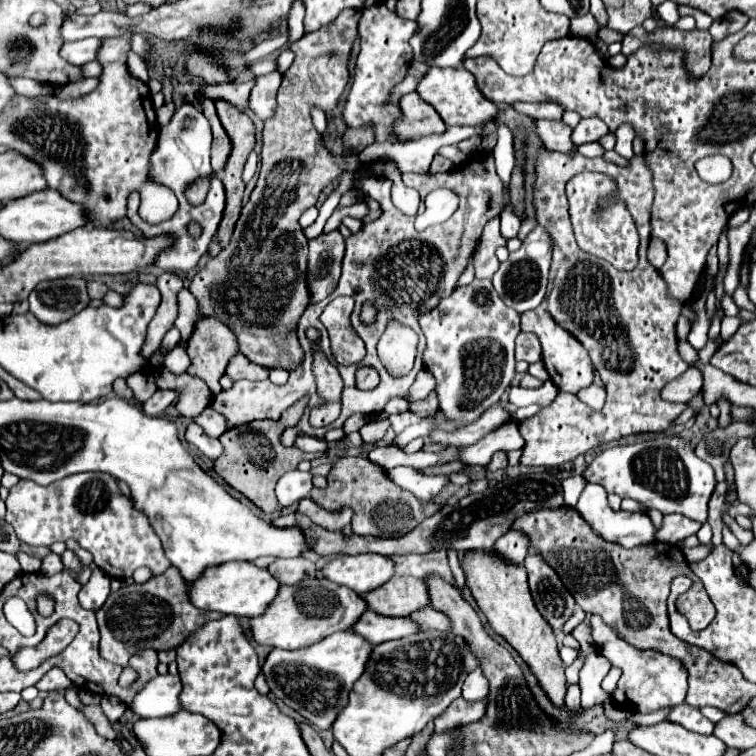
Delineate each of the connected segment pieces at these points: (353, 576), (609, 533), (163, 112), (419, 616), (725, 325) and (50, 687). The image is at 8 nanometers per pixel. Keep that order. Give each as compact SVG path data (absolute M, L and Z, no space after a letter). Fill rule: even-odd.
M337 555L321 569L323 577L353 589L355 593L367 593L393 575L393 561L383 555Z
M585 485L579 503L577 503L577 511L581 513L581 517L591 525L591 529L599 535L603 535L603 539L619 543L623 547L637 547L637 545L647 545L647 543L655 543L655 533L657 527L653 525L653 521L645 515L645 513L627 513L627 511L611 511L608 504L608 494L603 491L603 487L599 485Z
M173 102L165 103L161 108L156 110L157 123L163 127L169 123L173 114L176 111L176 106Z
M431 605L413 611L409 615L409 619L419 623L419 631L421 633L423 631L449 631L451 629L449 617L443 611L437 611L435 607L431 607Z
M723 317L723 323L721 323L721 337L727 341L741 325L741 319L739 317Z
M51 669L47 675L43 676L41 681L35 684L35 687L40 692L51 692L51 691L67 691L71 687L75 687L71 683L71 679L67 679L67 675L61 671L61 669Z

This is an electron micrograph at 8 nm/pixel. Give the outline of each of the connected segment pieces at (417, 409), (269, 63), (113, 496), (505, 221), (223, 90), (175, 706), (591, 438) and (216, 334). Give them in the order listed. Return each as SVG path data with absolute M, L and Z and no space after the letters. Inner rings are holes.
M431 391L423 401L415 401L411 403L411 411L419 417L429 417L429 415L435 415L439 411L437 407L437 393Z
M271 55L271 57L263 59L263 61L257 61L257 63L251 67L251 71L255 73L255 77L267 75L267 73L271 73L271 71L277 71L277 57Z
M79 473L79 475L69 475L67 479L61 479L59 483L51 483L47 487L37 485L35 481L29 481L29 479L21 479L17 485L9 489L5 521L13 525L15 535L27 545L49 547L55 541L75 539L83 549L87 549L93 555L95 565L113 579L129 579L137 567L151 567L153 575L159 575L171 565L167 563L163 547L157 535L151 531L151 525L147 523L147 519L143 519L143 515L139 515L139 511L131 507L129 497L123 497L119 493L117 481L111 479L111 475Z
M507 207L507 211L501 215L501 235L503 235L505 239L513 239L513 237L517 237L519 225L521 225L519 217L517 217L515 213L511 213L511 209Z
M252 79L246 83L224 83L218 85L200 85L200 92L211 99L223 98L232 104L244 108L249 108L248 96L250 89L255 85L255 80Z
M157 675L133 697L131 711L139 717L167 717L179 711L181 681L177 675Z
M543 149L537 159L537 187L533 203L537 207L539 225L547 227L553 237L553 265L549 271L547 297L539 307L520 315L520 327L521 331L535 333L541 339L543 362L560 392L541 413L517 421L519 433L525 441L519 463L553 469L601 443L609 443L625 435L663 433L671 429L675 419L687 409L687 403L663 401L661 389L685 373L689 365L679 355L675 331L683 303L669 295L667 283L647 259L653 205L651 169L645 163L617 167L599 157L587 159L579 153L559 155ZM581 171L599 171L615 177L618 186L616 197L623 199L627 205L641 237L639 265L633 273L619 271L613 265L591 265L591 255L577 247L567 213L565 185ZM593 367L599 371L607 389L607 401L599 411L592 410L576 395L570 394L579 393L593 383Z
M199 319L191 339L187 341L187 353L191 357L189 375L203 379L217 395L221 391L219 379L223 377L229 359L239 351L235 333L219 319Z

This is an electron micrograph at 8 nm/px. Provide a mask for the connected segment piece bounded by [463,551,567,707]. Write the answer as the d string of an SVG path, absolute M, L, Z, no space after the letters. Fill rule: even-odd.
M467 551L463 569L467 577L467 587L471 589L479 609L485 613L491 629L521 655L551 703L555 707L563 707L567 693L565 665L559 657L553 629L533 605L527 587L525 567L511 567L511 563L503 563L503 559L499 559L493 551Z

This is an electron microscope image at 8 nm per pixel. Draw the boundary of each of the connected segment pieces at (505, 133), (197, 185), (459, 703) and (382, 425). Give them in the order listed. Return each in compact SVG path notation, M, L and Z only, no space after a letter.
M505 123L497 127L497 145L493 149L493 157L495 157L497 175L501 177L503 183L507 183L515 161L513 161L513 133Z
M208 179L197 180L192 186L185 191L185 196L190 204L199 205L203 203L209 190Z
M463 697L455 699L439 717L435 717L435 731L451 731L453 727L481 721L487 711L487 697L481 701L465 701Z
M386 419L370 420L369 423L365 423L365 425L359 429L359 433L361 433L361 437L363 437L363 441L365 441L367 445L373 445L373 443L377 443L377 441L381 441L381 439L385 437L388 424L389 422L386 421Z

